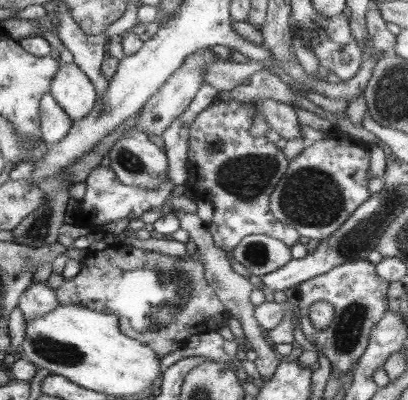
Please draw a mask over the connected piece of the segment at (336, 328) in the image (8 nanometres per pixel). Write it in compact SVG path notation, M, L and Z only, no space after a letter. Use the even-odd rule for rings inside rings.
M368 259L350 261L321 274L306 280L297 285L300 292L300 326L308 341L316 344L324 356L327 356L340 374L344 375L352 370L367 348L369 334L372 327L382 318L382 315L389 310L387 301L387 290L389 282L376 274L376 266ZM318 301L326 301L335 308L334 320L328 328L318 330L309 318L310 306Z

